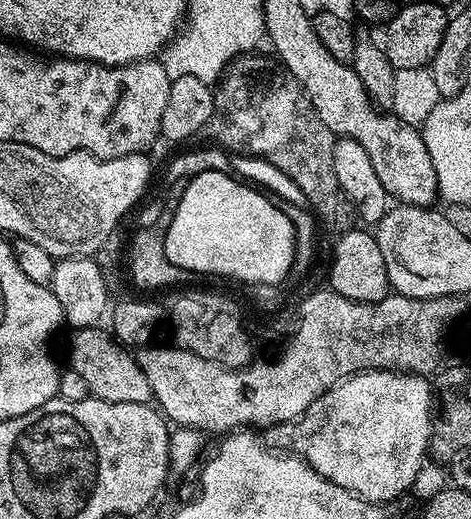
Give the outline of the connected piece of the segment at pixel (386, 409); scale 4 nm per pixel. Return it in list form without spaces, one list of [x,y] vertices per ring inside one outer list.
[[[370,369],[366,373],[355,373],[353,377],[345,377],[334,387],[330,387],[319,397],[310,403],[310,407],[302,416],[294,421],[280,423],[271,430],[271,444],[276,447],[283,447],[291,451],[297,457],[303,457],[318,475],[330,479],[330,483],[338,483],[338,487],[346,487],[346,491],[357,493],[364,501],[374,501],[377,503],[389,503],[395,497],[400,497],[416,481],[416,476],[420,473],[420,468],[424,465],[424,453],[430,449],[430,434],[432,432],[432,418],[434,416],[434,389],[427,376],[418,373],[397,373],[391,369]]]

